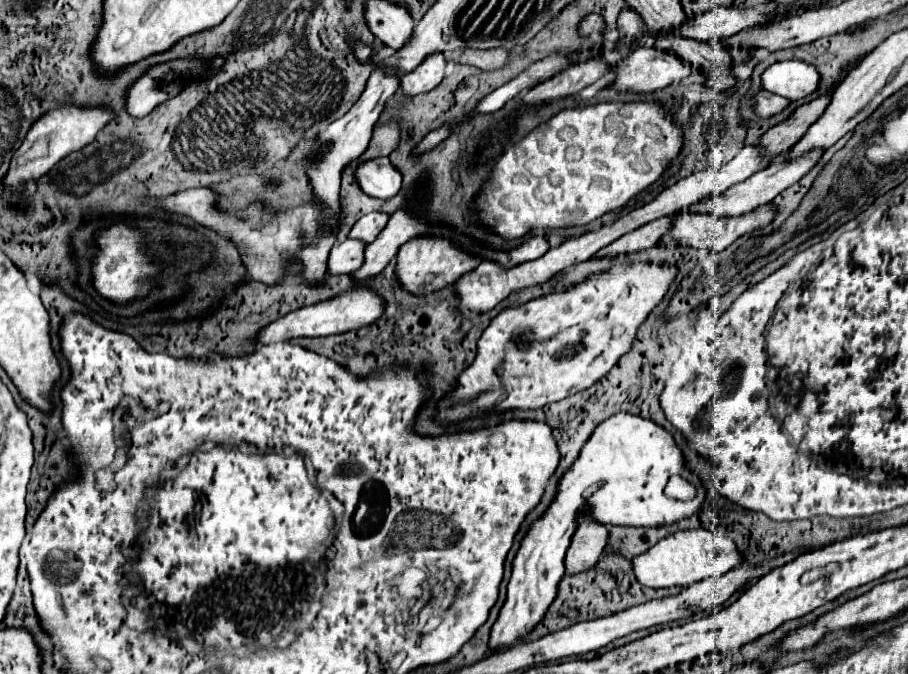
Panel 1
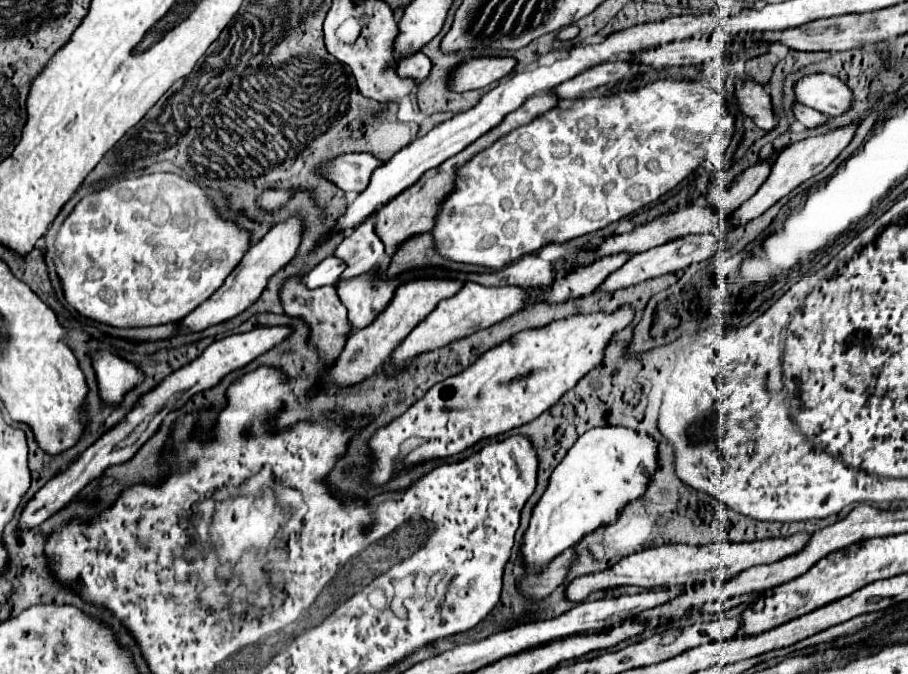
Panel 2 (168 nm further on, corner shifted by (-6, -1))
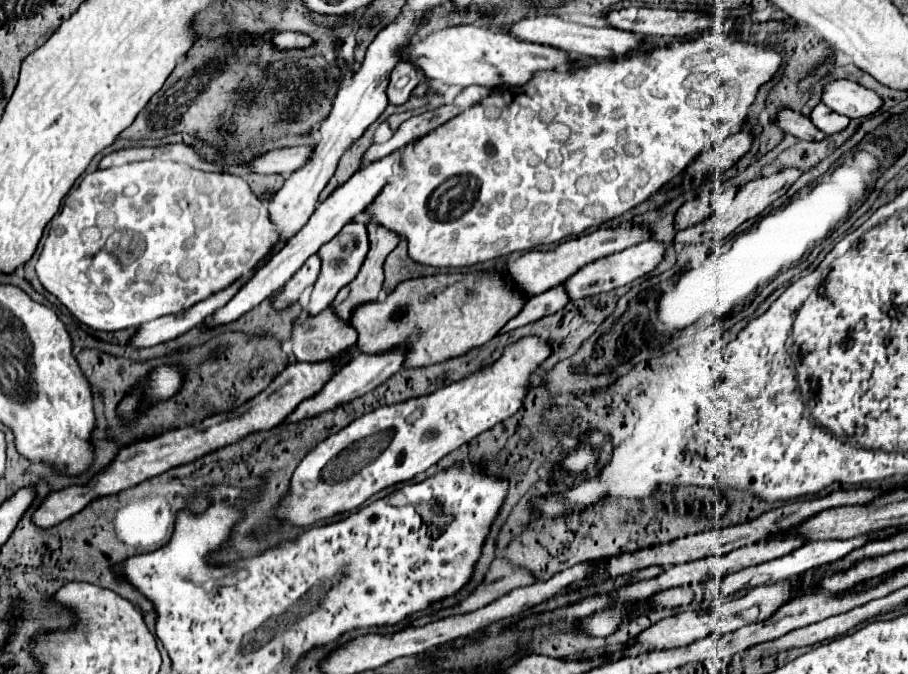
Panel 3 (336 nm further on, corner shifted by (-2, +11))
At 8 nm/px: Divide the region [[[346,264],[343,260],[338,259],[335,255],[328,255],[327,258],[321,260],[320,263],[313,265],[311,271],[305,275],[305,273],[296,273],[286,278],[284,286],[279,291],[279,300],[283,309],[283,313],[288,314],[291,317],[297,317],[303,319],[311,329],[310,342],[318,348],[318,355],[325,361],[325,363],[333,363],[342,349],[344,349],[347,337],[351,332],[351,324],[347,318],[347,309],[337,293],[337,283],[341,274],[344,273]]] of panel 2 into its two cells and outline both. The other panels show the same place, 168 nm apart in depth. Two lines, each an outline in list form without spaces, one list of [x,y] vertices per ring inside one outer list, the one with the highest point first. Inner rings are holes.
[[[328,255],[320,263],[313,265],[311,271],[305,275],[306,287],[314,289],[320,286],[337,285],[346,264],[335,255]]]
[[[296,273],[286,278],[279,291],[279,300],[283,313],[291,317],[303,319],[311,329],[310,342],[318,348],[318,355],[325,363],[333,363],[342,349],[351,332],[351,324],[347,318],[347,309],[337,293],[335,285],[308,288],[305,284],[305,273]]]

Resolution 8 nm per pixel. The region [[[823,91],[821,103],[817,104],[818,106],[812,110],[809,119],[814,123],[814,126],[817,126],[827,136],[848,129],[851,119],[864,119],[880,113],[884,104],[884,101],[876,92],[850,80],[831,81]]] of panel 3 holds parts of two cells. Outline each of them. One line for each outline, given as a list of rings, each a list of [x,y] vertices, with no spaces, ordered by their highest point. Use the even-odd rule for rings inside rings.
[[[850,80],[831,81],[823,91],[821,103],[851,119],[880,113],[884,104],[876,92]]]
[[[824,103],[817,105],[818,106],[812,110],[809,119],[821,132],[830,136],[831,134],[837,134],[848,129],[851,118],[834,112],[834,110],[828,108]]]

